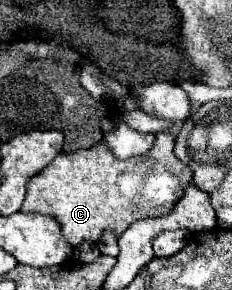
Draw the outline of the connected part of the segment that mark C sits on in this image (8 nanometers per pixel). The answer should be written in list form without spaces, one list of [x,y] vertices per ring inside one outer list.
[[[170,130],[156,132],[154,146],[146,154],[140,154],[140,156],[134,156],[128,160],[118,160],[104,142],[98,142],[96,146],[92,146],[88,150],[62,152],[54,158],[54,162],[50,166],[46,166],[40,174],[36,174],[28,182],[26,200],[20,208],[20,212],[26,212],[26,214],[36,212],[36,214],[52,216],[60,224],[60,232],[62,232],[64,240],[72,248],[80,248],[82,242],[98,244],[100,236],[106,230],[120,236],[136,220],[166,216],[174,210],[176,202],[182,198],[184,188],[188,184],[192,184],[192,170],[182,160],[176,158],[174,142],[176,142],[176,138],[170,134]]]

